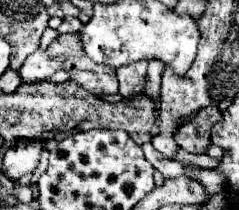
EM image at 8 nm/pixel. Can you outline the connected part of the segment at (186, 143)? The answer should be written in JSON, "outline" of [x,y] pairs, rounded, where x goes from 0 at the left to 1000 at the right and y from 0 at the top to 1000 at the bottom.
{"outline":[[[887,500],[828,529],[812,567],[770,586],[770,605],[736,605],[736,681],[803,729],[854,729],[879,690],[879,614],[904,576],[921,576],[929,529]]]}

